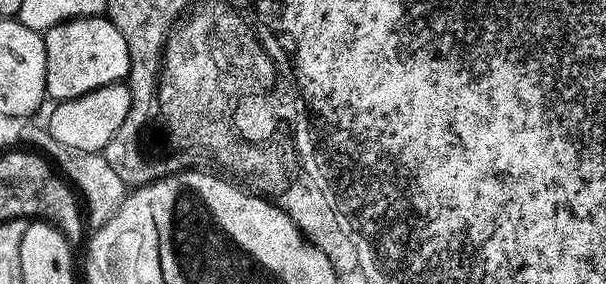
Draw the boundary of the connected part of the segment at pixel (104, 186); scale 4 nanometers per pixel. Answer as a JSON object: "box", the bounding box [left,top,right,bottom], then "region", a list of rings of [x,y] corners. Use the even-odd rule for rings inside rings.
{"box":[20,124,126,230],"region":[[[32,124],[21,125],[24,126],[20,130],[20,138],[24,141],[21,143],[31,144],[39,153],[47,156],[55,163],[59,173],[78,191],[79,197],[86,207],[87,225],[92,230],[102,228],[102,224],[106,224],[116,215],[116,209],[124,203],[126,197],[124,182],[118,180],[114,168],[110,168],[110,164],[106,164],[103,153],[78,152],[78,148],[66,148],[66,144],[54,140],[54,136],[50,136],[41,127],[39,130],[36,126],[28,125]],[[28,142],[33,142],[33,144]]]}

